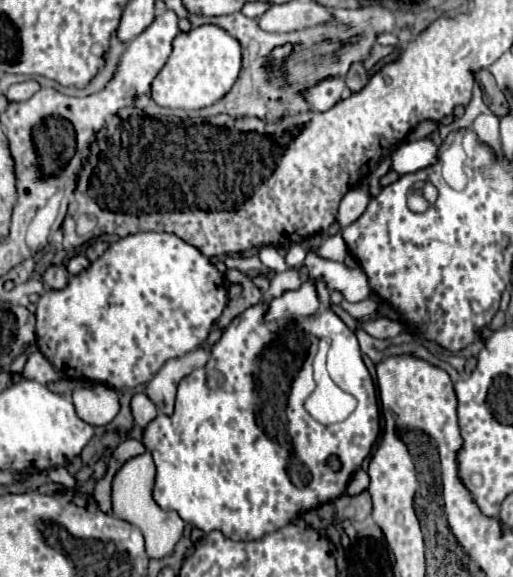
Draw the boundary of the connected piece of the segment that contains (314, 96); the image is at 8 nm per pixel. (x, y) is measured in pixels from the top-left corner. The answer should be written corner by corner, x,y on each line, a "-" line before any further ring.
343,79
323,81
321,85
317,85
315,89
311,89
311,91
305,93
305,97
307,97
311,109
317,109
317,111
327,111
327,109
331,109
331,107
337,105
345,95
347,95
347,87
345,87
345,81
343,81

